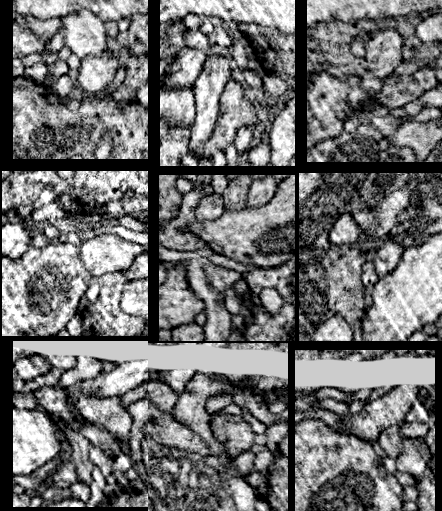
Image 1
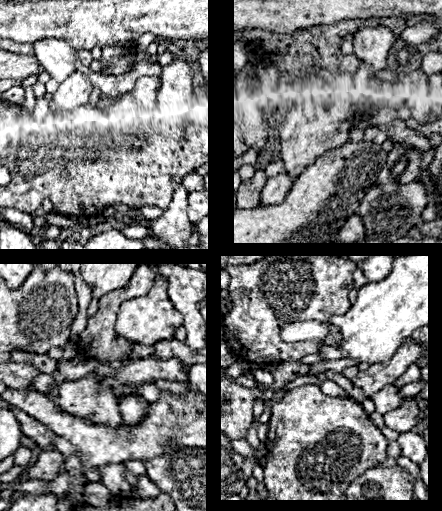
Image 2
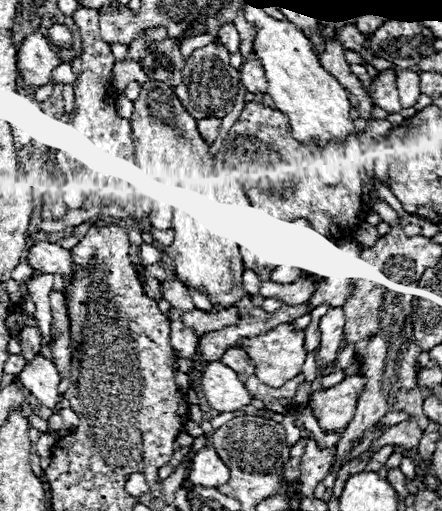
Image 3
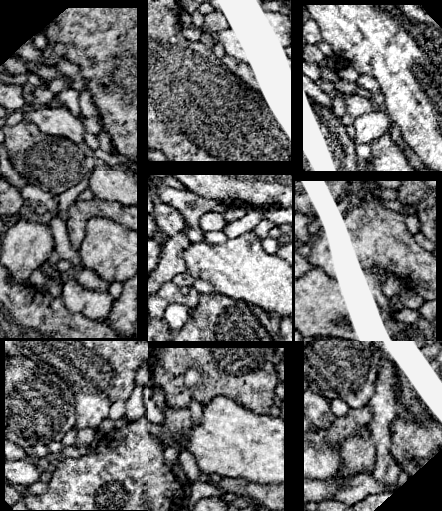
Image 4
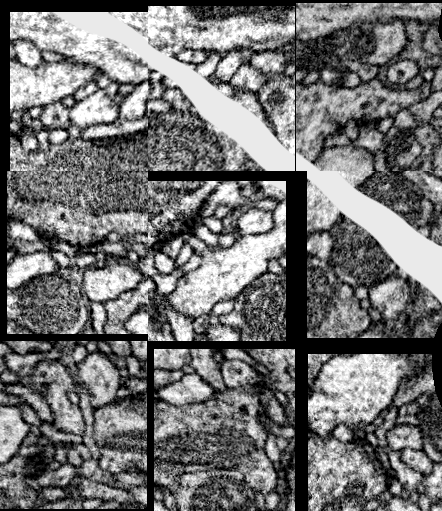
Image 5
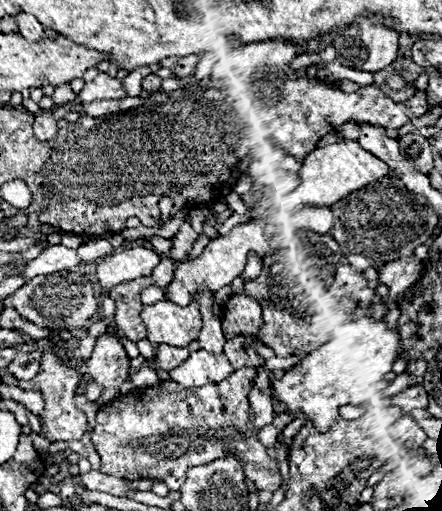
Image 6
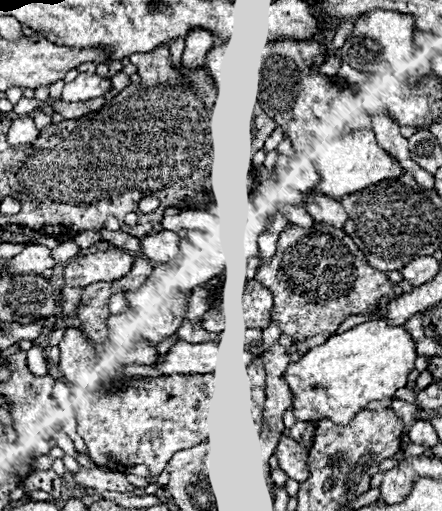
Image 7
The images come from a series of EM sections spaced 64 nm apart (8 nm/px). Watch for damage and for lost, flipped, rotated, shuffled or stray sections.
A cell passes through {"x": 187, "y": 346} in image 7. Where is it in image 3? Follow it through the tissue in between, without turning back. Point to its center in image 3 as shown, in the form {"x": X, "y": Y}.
{"x": 332, "y": 322}

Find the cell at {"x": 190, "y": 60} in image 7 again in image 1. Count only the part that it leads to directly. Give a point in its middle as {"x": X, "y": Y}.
{"x": 212, "y": 80}

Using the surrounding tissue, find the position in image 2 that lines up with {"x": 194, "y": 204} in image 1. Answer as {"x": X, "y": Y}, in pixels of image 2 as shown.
{"x": 185, "y": 195}

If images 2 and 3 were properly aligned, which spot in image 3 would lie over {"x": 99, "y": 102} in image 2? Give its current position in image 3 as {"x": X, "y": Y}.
{"x": 61, "y": 357}

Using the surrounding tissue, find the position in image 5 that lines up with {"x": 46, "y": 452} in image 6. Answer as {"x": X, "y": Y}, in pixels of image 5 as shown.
{"x": 53, "y": 448}

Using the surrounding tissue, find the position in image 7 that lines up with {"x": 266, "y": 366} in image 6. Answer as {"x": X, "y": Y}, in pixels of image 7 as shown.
{"x": 280, "y": 353}

